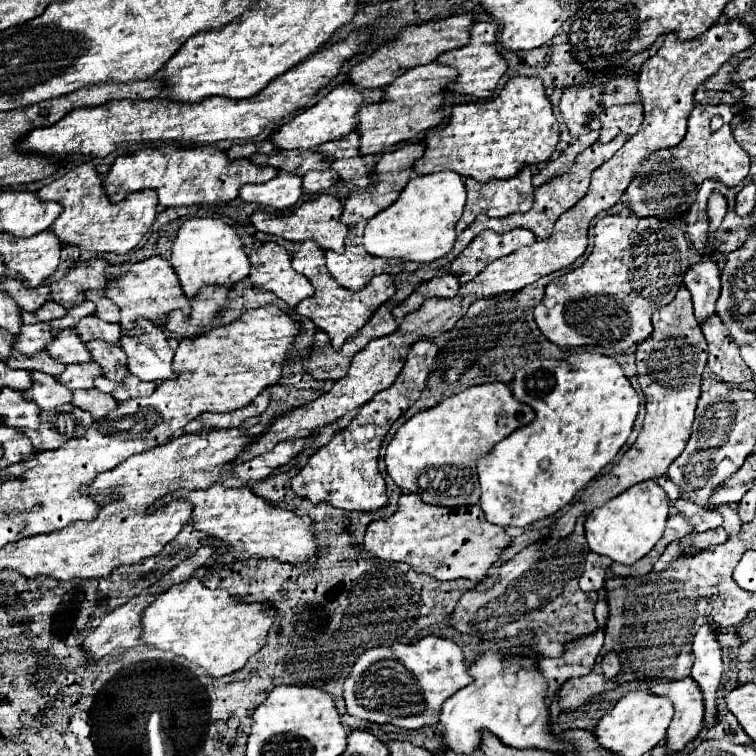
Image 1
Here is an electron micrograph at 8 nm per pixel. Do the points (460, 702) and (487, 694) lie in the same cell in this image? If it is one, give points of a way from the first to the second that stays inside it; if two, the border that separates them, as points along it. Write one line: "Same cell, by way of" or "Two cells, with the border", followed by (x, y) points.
Same cell, by way of (473, 699)

